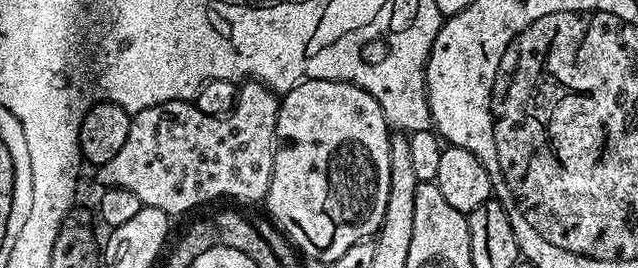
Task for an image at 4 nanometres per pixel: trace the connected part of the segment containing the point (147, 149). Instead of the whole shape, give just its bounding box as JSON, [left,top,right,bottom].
[97,80,280,216]

